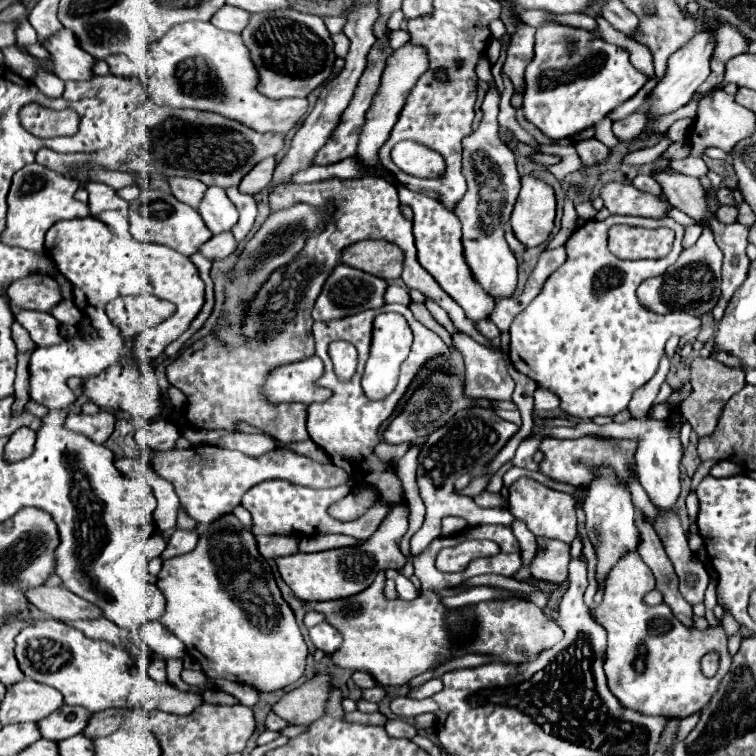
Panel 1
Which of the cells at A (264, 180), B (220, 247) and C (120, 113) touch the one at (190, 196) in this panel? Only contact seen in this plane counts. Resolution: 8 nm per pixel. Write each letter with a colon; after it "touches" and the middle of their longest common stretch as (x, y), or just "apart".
A: apart
B: apart
C: touches (188, 176)

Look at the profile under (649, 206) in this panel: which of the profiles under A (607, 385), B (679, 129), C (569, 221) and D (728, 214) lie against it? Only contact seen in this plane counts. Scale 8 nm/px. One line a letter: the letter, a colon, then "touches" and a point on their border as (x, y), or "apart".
A: touches (640, 216)
B: apart
C: apart
D: apart

